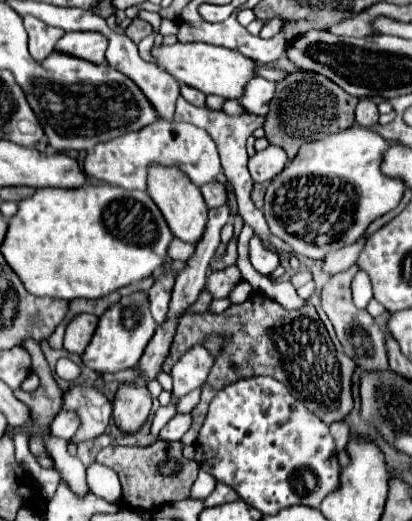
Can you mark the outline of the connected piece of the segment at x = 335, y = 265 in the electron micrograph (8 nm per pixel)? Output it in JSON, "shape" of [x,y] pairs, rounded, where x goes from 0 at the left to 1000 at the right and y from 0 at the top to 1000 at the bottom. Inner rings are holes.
{"shape":[[[879,453],[874,461],[864,461],[859,468],[850,472],[835,472],[816,484],[801,484],[791,495],[786,495],[786,522],[796,526],[820,526],[840,514],[850,514],[854,507],[864,507],[874,484],[883,480],[883,468],[888,468],[888,453]]]}

